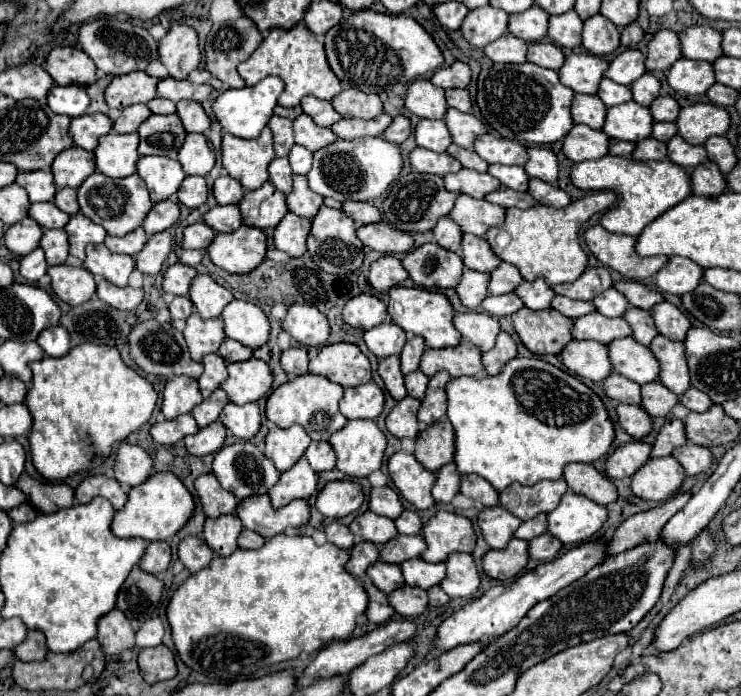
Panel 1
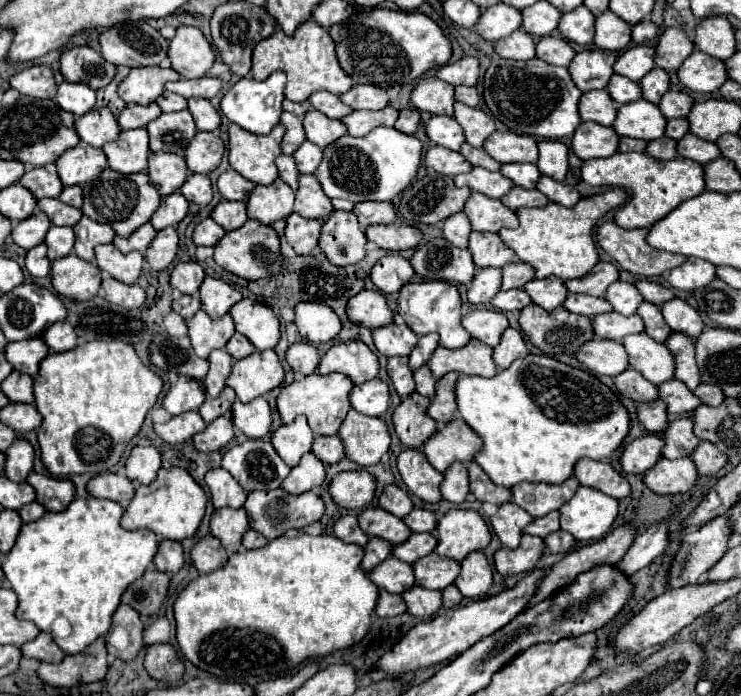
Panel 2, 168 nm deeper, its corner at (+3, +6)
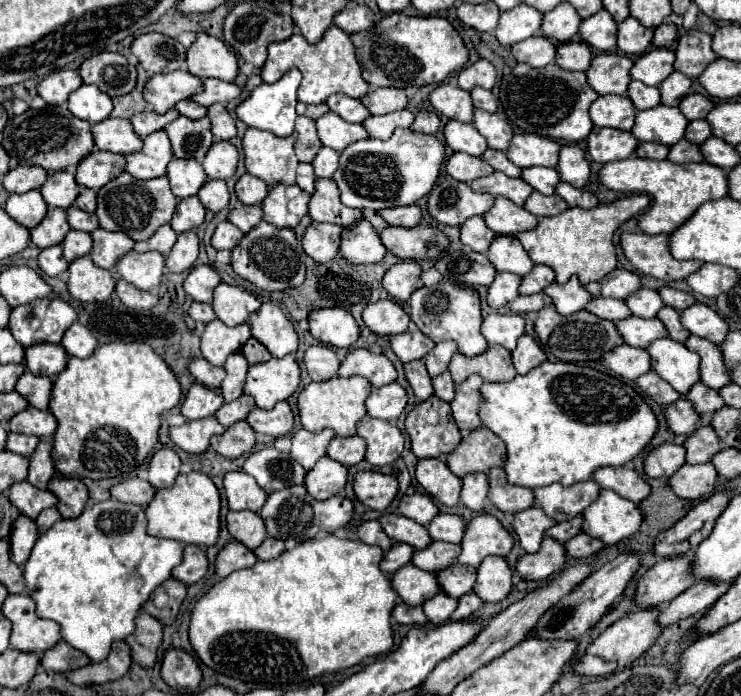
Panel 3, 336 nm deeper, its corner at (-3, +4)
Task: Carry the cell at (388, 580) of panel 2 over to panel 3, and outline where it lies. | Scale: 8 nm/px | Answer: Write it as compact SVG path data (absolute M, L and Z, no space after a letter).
M406 564L398 572L394 572L392 586L408 606L422 606L426 600L440 592L436 574L424 572L414 564Z

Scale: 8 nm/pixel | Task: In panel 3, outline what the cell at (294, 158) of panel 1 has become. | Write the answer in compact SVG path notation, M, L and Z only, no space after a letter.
M324 146L324 148L318 152L316 160L312 162L316 176L318 176L318 178L332 178L332 174L336 172L336 166L338 166L338 158L340 158L340 154L338 154L336 150Z

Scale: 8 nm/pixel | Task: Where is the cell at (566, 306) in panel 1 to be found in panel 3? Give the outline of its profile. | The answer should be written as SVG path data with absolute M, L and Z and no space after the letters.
M594 298L594 300L590 300L586 310L596 314L596 316L600 316L600 318L608 318L612 322L632 316L632 312L628 310L626 302L624 300L616 300L616 298Z

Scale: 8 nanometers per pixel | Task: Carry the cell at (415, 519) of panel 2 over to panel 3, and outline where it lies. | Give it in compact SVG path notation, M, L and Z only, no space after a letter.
M438 514L432 524L428 524L428 532L432 540L442 540L442 542L452 542L460 544L464 538L468 522L462 520L460 516L454 514Z

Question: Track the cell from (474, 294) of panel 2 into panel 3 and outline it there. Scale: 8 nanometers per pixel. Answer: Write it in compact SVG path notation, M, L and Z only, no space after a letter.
M498 272L496 280L488 288L488 304L492 308L502 308L518 296L518 286L522 278L512 276L510 272Z

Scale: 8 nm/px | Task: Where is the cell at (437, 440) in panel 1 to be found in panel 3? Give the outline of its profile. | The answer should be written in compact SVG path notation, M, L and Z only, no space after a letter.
M480 426L468 434L460 442L460 448L446 458L448 468L458 476L464 478L472 472L488 472L490 468L504 466L506 462L506 446L502 440L490 432L486 426Z

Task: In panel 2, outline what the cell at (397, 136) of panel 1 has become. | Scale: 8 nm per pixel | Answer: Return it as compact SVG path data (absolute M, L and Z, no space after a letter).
M404 108L400 110L400 116L394 124L396 130L402 130L404 134L414 134L420 124L420 112L416 108Z

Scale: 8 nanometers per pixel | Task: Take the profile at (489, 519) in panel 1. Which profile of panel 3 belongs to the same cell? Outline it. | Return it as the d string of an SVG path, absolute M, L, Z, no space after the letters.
M532 506L528 510L514 514L514 530L526 552L538 552L546 530L554 524L556 520L546 516L538 506Z

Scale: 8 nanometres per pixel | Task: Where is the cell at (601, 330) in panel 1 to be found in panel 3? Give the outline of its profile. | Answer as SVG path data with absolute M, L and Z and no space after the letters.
M630 316L628 320L620 320L616 322L616 326L620 328L624 342L636 348L646 348L648 344L652 344L658 338L666 338L668 330L666 326L658 320L658 318L638 318L638 316Z

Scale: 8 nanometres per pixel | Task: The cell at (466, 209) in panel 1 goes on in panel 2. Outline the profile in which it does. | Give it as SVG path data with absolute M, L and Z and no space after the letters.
M480 192L470 194L462 212L468 216L472 230L478 232L498 232L500 228L518 226L516 214L510 208L506 208L500 200L482 196Z

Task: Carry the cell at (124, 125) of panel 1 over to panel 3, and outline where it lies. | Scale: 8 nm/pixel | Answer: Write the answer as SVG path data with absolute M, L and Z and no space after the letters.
M144 110L136 116L132 116L132 126L134 126L134 132L138 136L148 136L152 132L158 132L162 130L164 126L168 126L172 120L176 120L180 116L178 110L168 110L166 114L156 114L156 112L150 112L150 110Z

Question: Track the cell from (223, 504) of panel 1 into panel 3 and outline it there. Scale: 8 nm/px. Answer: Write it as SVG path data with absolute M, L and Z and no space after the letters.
M228 472L224 476L224 488L230 510L248 510L254 506L252 510L258 512L268 498L268 494L246 472Z

